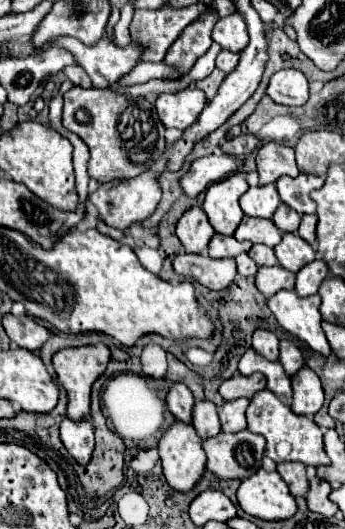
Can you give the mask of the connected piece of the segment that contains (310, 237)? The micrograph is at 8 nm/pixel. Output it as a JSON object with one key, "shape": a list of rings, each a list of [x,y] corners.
{"shape":[[[314,214],[302,216],[302,224],[298,228],[298,234],[300,234],[300,238],[304,238],[310,244],[316,242],[316,216]]]}

